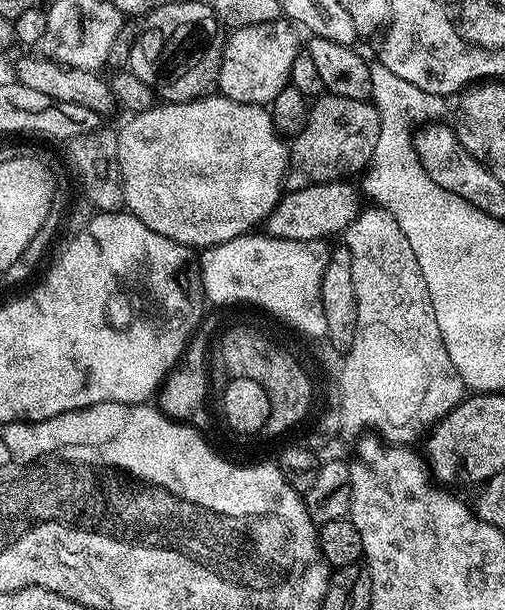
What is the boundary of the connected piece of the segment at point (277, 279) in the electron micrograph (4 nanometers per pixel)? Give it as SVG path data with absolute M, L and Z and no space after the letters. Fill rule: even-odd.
M260 233L239 235L237 239L220 243L216 247L203 248L199 252L198 273L204 278L208 294L212 296L212 299L217 300L257 300L279 312L285 319L291 319L291 323L304 328L304 331L311 332L311 336L320 334L326 325L326 317L322 313L322 305L320 304L320 282L322 281L325 260L323 254L319 255L321 244L319 242L307 243L306 241L275 239L274 236L267 233L256 234Z

